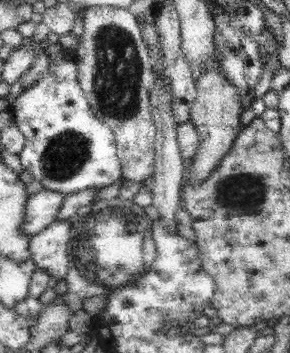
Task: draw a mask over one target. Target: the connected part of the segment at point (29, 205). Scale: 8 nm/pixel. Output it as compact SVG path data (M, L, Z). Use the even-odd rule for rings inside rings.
M39 189L38 192L31 194L25 205L25 219L21 221L21 234L31 239L34 235L43 232L55 222L55 217L65 198L65 194L47 189Z

